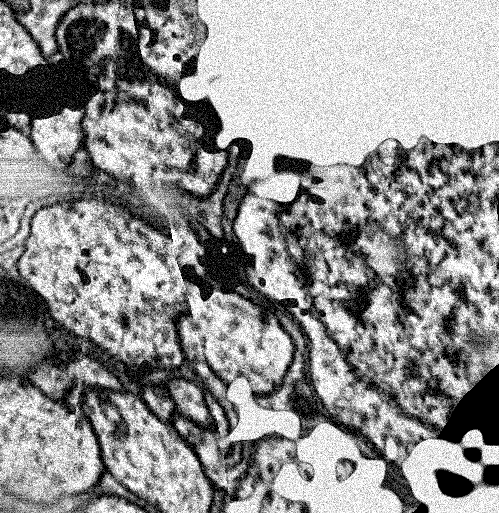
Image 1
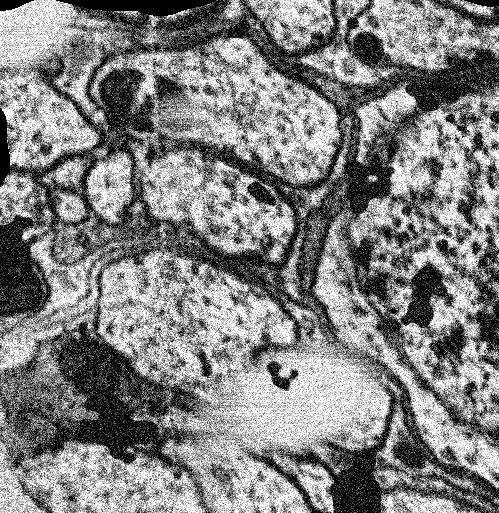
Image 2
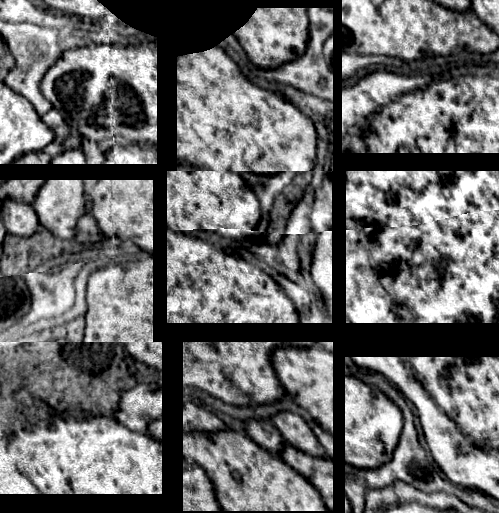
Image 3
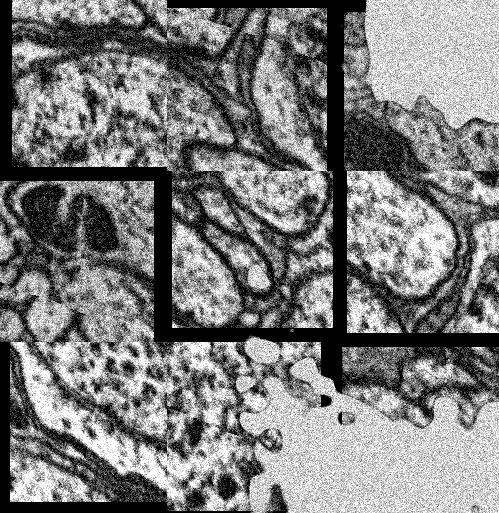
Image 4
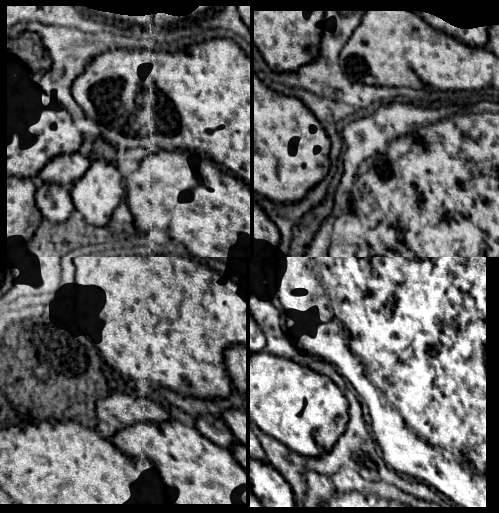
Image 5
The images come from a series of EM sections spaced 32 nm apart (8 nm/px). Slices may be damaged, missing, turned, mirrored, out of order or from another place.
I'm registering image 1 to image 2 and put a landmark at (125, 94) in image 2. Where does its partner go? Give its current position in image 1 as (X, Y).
(84, 40)

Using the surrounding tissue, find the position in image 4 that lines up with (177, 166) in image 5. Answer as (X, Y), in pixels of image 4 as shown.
(107, 279)

